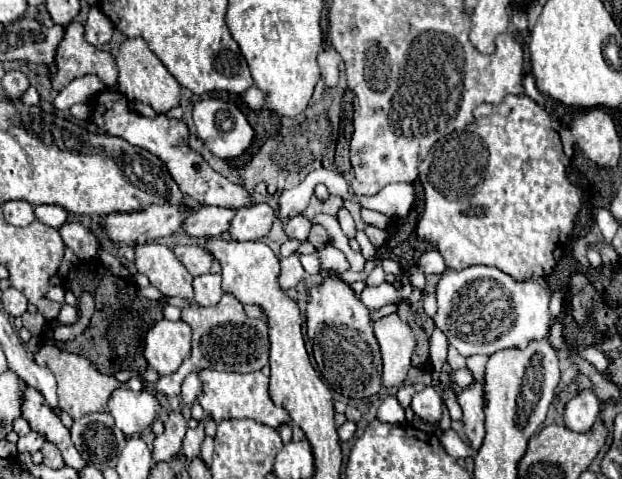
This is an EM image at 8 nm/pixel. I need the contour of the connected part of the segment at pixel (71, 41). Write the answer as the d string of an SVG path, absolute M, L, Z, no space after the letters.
M72 21L66 27L66 35L56 53L56 63L58 73L52 77L52 85L58 91L86 73L96 73L106 85L114 85L118 77L114 57L86 43L84 27L78 21Z

